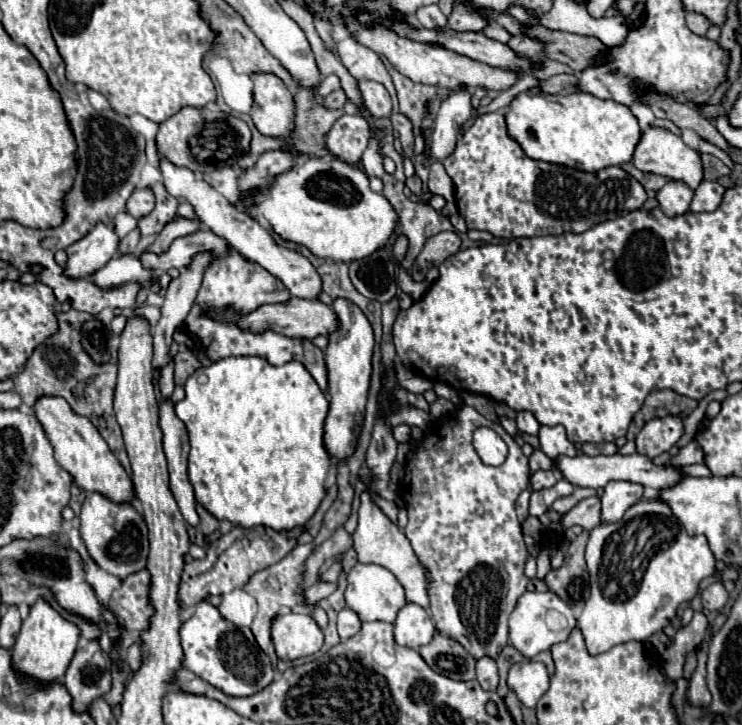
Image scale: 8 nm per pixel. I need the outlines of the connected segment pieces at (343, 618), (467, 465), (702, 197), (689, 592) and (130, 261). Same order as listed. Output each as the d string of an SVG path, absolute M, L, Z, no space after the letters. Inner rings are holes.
M345 607L345 609L339 613L339 619L337 619L339 637L341 637L341 639L349 639L349 637L357 635L359 629L361 629L361 619L359 619L359 615L355 615L355 611L351 611L349 607Z
M463 405L457 413L455 413L455 421L443 421L443 423L437 423L429 433L425 433L423 441L417 445L411 461L405 465L405 477L403 477L403 483L401 483L401 497L405 501L405 507L407 507L407 515L409 515L409 523L405 527L405 535L407 539L411 541L411 547L419 559L419 563L425 567L427 571L427 593L429 593L429 601L431 601L431 617L435 621L435 627L439 629L439 633L443 635L449 635L453 639L457 639L475 659L481 659L483 655L489 655L489 657L497 657L501 653L501 649L509 643L509 615L511 611L515 609L515 603L519 599L519 595L523 595L529 579L525 577L523 573L523 565L525 565L525 557L527 557L527 549L525 549L525 543L523 543L523 533L521 533L521 523L517 519L517 513L515 513L515 501L519 497L519 493L523 489L529 487L529 459L523 455L521 451L521 445L517 445L517 441L513 437L509 437L505 433L505 429L499 425L499 423L493 423L489 419L485 419L483 415L479 415L473 407L467 407ZM479 427L489 427L493 429L509 447L509 455L505 459L505 463L501 467L489 467L489 465L483 465L479 455L475 453L473 449L473 433L475 429Z
M701 181L701 185L695 191L693 203L691 203L691 211L695 211L695 213L715 211L719 207L719 203L723 201L723 193L725 193L725 189L719 183Z
M645 497L633 505L621 521L595 527L587 543L585 559L591 575L591 595L577 619L577 627L583 633L589 655L599 655L619 643L649 639L675 617L681 603L695 597L699 581L715 571L715 557L707 539L689 537L671 507L657 497ZM631 545L635 549L627 553ZM639 555L647 559L641 577Z
M135 253L115 255L103 269L91 275L91 281L103 291L117 289L125 283L151 283L151 279L159 279L159 273L155 269L143 267L141 255Z

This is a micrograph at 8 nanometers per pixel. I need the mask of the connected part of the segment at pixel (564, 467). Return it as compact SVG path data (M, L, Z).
M577 455L577 457L559 457L555 461L557 469L561 471L563 479L567 479L573 485L579 487L593 487L593 489L603 489L609 481L629 481L629 483L637 483L643 485L647 489L653 491L663 491L663 487L675 487L675 483L679 483L679 479L683 479L685 475L679 471L681 467L667 463L667 465L655 465L651 459L647 459L645 455L597 455L597 457L587 457L587 455Z

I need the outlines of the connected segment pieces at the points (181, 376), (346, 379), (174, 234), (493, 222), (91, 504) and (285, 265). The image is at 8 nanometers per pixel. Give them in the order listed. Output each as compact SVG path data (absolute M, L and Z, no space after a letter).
M183 347L175 357L175 383L177 385L185 383L199 367L201 367L201 361L197 359L197 355L191 349Z
M333 299L331 309L339 319L337 331L329 337L329 345L325 349L327 373L329 373L329 415L325 421L325 447L331 455L345 459L355 451L357 435L361 431L369 377L371 377L371 353L373 353L373 331L371 323L363 315L363 311L351 303L349 299Z
M175 217L171 219L163 229L161 233L157 235L157 239L145 247L145 251L151 251L151 253L157 253L161 255L163 251L167 251L167 247L171 247L171 243L183 235L193 235L195 231L201 231L201 223L199 219L187 219L187 217Z
M485 113L459 137L455 151L443 161L445 171L455 183L455 199L461 217L469 229L483 229L495 237L537 237L537 235L561 235L583 233L597 223L621 217L635 209L641 209L647 201L647 193L637 179L625 173L621 167L609 167L599 173L585 173L563 165L543 163L529 159L519 143L509 137L507 123L501 113Z
M87 493L87 499L81 507L81 539L87 545L89 555L97 561L101 569L109 575L115 575L119 581L127 579L127 575L145 569L145 559L149 553L147 541L147 525L143 515L131 503L111 503L99 493Z
M159 155L159 171L163 175L163 185L169 191L169 195L177 197L177 199L185 199L187 203L193 205L195 215L199 215L199 219L217 235L225 237L229 245L233 245L233 249L237 249L239 253L243 253L245 257L249 257L251 261L259 263L261 267L265 267L271 275L275 275L277 279L283 281L283 285L291 291L291 295L301 297L301 299L317 299L317 295L321 293L321 279L315 271L315 267L309 263L309 259L305 259L301 253L297 251L289 251L281 245L275 243L275 239L271 237L271 233L267 229L263 229L255 219L251 219L247 213L235 209L223 195L219 195L209 183L195 179L193 171L187 171L187 167L175 167L167 157Z

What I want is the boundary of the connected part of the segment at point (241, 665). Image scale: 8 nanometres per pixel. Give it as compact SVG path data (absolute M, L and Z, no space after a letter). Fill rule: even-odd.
M201 601L191 619L181 627L181 645L183 645L183 667L193 671L203 681L211 683L219 691L231 697L247 697L263 691L273 681L273 667L269 657L259 649L255 637L249 629L239 629L233 623L225 621L219 611Z

